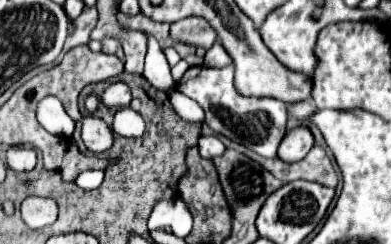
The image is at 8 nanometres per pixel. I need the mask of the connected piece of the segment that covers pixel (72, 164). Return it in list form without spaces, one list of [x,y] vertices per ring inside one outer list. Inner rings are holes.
[[[70,141],[70,147],[66,149],[60,173],[62,173],[64,181],[74,181],[76,173],[80,173],[80,171],[86,171],[86,169],[100,169],[100,171],[104,171],[108,165],[112,165],[112,161],[100,159],[100,157],[86,157],[86,155],[82,155],[78,151],[76,143]]]

